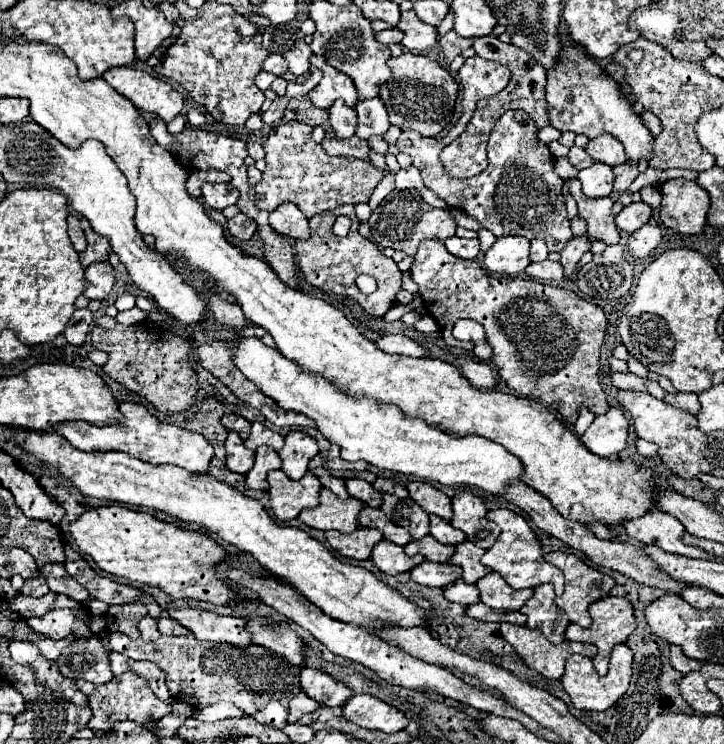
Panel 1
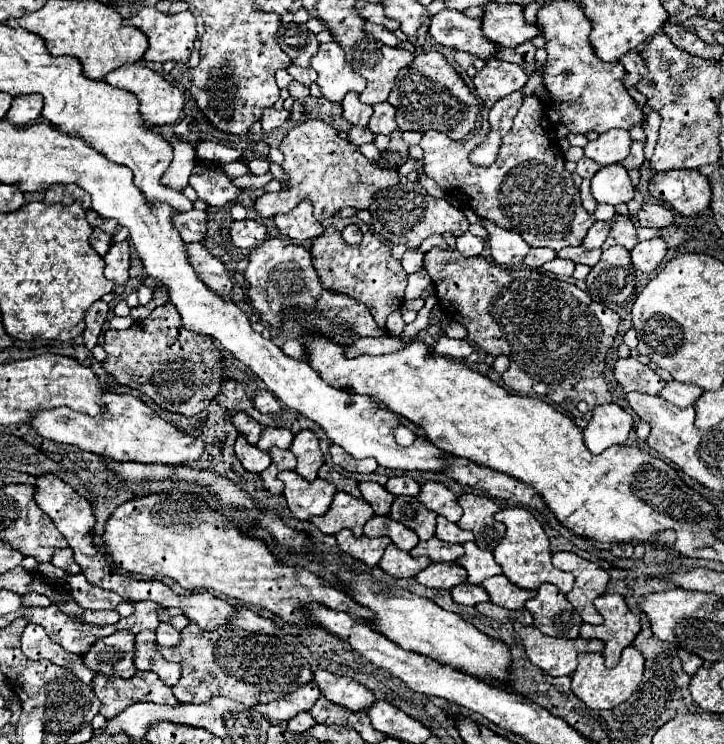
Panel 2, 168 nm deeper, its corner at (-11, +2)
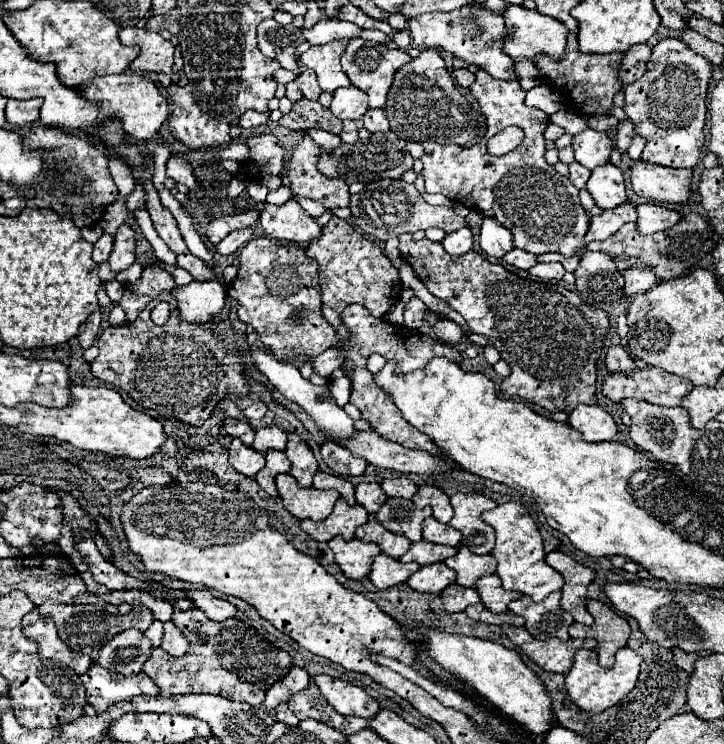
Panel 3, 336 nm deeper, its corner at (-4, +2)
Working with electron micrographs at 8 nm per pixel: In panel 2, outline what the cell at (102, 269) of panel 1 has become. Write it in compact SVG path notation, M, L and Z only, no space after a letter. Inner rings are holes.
M121 242L121 244L111 244L109 252L103 256L105 260L105 276L109 280L113 280L117 286L127 284L129 280L129 242Z

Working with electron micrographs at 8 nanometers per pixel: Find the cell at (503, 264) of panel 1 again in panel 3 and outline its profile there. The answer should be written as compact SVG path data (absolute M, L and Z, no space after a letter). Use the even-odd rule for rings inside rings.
M484 218L478 242L480 242L480 248L484 250L484 254L488 254L490 258L498 258L498 260L514 248L512 232L506 230L502 224L498 224L492 218Z

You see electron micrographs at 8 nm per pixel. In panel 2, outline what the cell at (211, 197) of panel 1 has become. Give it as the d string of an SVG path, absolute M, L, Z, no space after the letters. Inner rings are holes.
M195 166L189 184L195 188L197 196L209 206L225 206L229 202L235 202L241 192L221 170L201 170L201 166Z

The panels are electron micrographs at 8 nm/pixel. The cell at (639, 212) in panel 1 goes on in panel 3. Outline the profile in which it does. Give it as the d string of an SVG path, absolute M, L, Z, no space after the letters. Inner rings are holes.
M640 204L638 206L638 232L640 234L656 234L660 230L672 228L680 220L680 214L668 210L660 204Z

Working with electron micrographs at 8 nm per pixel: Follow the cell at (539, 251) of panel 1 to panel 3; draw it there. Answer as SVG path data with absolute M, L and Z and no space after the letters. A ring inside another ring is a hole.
M513 248L502 258L502 261L520 270L528 270L528 268L532 268L536 264L536 256L530 254L530 252L522 252L522 249Z

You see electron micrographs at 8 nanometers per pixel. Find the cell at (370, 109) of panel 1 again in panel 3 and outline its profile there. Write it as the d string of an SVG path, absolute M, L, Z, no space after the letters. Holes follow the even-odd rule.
M376 108L376 110L368 110L362 118L362 126L370 132L388 132L390 126L388 126L388 118L386 118L386 112Z

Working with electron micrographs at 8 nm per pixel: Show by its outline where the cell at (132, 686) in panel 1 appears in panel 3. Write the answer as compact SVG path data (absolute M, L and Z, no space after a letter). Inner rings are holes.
M96 662L82 676L82 684L86 688L86 700L96 708L96 712L106 712L108 706L122 700L132 700L138 694L158 694L156 684L152 684L152 680L144 672L136 676L124 676L106 670Z

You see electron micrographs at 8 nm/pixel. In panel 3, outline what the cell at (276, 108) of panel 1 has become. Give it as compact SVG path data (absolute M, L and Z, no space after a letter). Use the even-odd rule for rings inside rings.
M248 110L240 116L238 120L238 126L240 128L256 128L256 126L262 126L268 122L268 114L260 114L260 112L254 112L254 110Z

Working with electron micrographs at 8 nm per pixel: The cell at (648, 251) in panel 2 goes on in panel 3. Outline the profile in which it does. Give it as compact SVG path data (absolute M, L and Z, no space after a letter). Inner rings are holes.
M630 268L624 272L626 284L624 284L624 298L634 298L636 294L648 292L656 286L656 276L650 268Z

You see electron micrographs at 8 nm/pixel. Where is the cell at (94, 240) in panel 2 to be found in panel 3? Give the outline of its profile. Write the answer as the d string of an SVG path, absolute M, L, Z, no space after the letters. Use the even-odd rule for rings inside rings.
M102 234L100 240L94 244L94 254L92 254L94 262L96 262L96 264L106 262L108 256L112 254L112 246L114 246L114 238L112 238L110 234Z

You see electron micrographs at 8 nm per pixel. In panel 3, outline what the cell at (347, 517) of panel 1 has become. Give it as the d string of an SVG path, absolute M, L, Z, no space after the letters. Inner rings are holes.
M342 498L334 504L334 512L324 522L302 520L302 530L318 542L328 542L334 536L344 536L344 540L354 538L354 530L368 522L368 512L362 506L348 506Z

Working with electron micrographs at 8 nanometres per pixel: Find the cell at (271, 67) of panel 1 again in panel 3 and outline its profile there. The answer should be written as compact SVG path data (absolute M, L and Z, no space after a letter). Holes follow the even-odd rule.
M308 68L302 70L302 74L296 78L296 84L302 90L304 98L308 98L308 100L318 100L318 96L322 94L322 90L320 90L320 86L316 82L316 74L312 70L308 70Z

